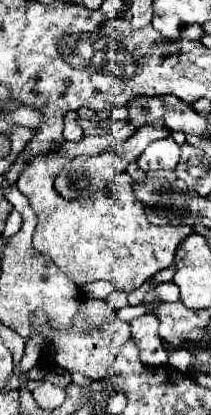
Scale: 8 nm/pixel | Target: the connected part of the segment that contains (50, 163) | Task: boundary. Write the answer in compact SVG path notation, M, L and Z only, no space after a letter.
M38 156L26 164L16 182L38 214L38 228L34 232L36 252L50 256L74 284L108 280L116 288L128 292L140 288L156 272L172 266L176 250L190 236L192 226L150 224L144 216L146 204L134 196L134 178L126 172L116 174L102 192L94 192L88 198L64 200L54 190L54 178L68 160L66 156Z

